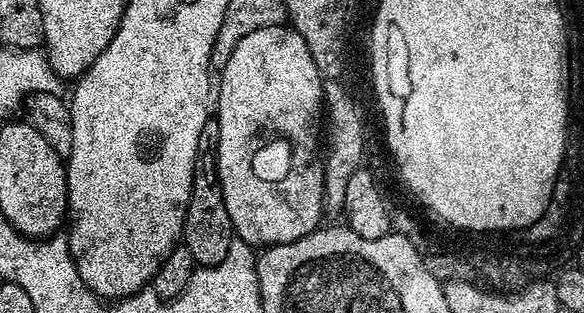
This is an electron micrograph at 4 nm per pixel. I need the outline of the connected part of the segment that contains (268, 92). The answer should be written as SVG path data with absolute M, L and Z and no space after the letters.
M286 23L245 34L245 38L233 46L229 62L225 62L218 73L219 181L236 237L247 244L288 244L320 227L319 219L325 213L321 159L324 83L313 62L313 54L309 54L309 46L305 46L305 38Z

